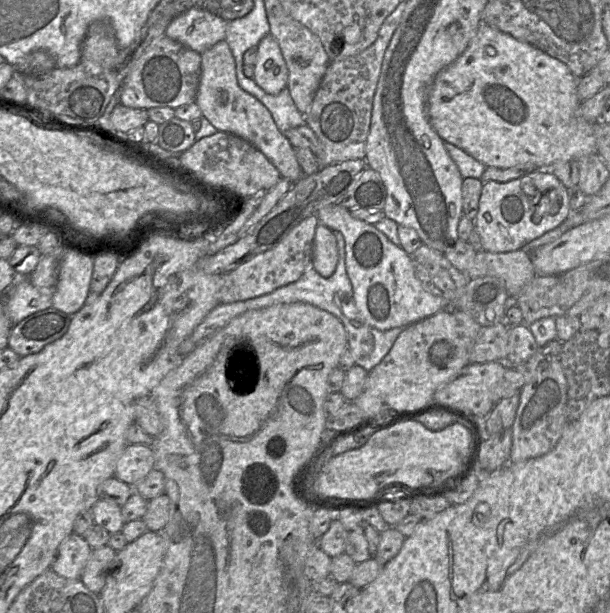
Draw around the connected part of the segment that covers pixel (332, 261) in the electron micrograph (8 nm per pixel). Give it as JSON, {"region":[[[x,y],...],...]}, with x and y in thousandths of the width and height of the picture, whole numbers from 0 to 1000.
{"region":[[[523,364],[513,393],[511,436],[525,450],[539,454],[548,445],[552,427],[554,406],[548,377]]]}

